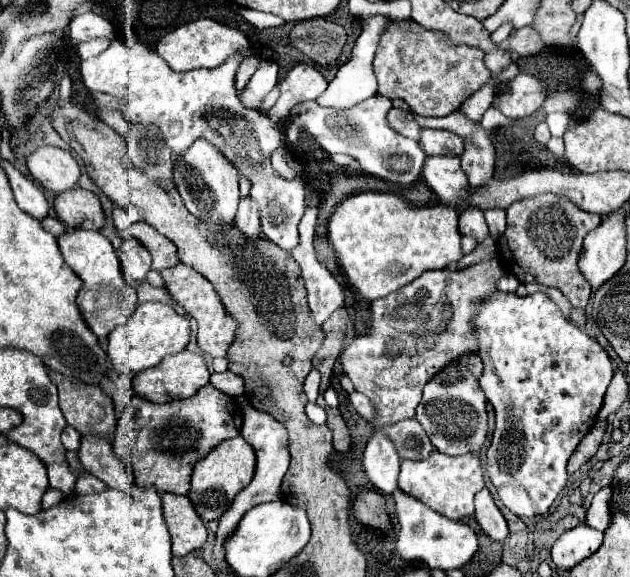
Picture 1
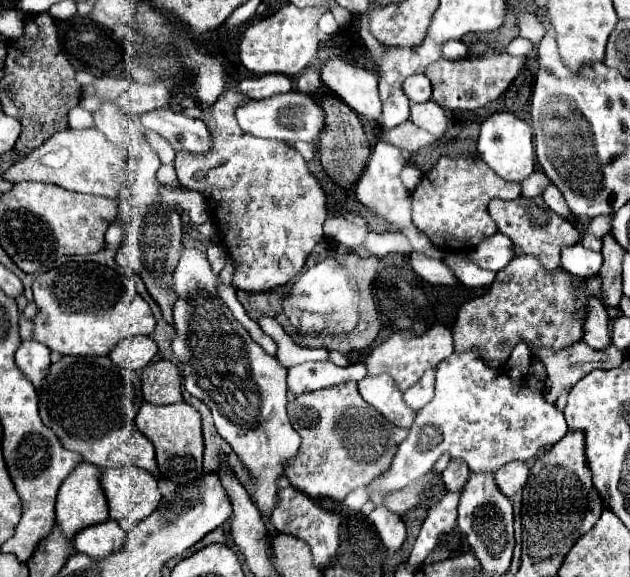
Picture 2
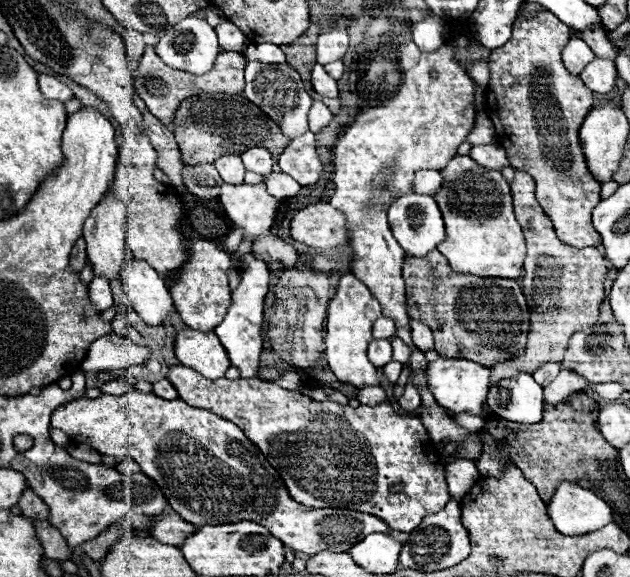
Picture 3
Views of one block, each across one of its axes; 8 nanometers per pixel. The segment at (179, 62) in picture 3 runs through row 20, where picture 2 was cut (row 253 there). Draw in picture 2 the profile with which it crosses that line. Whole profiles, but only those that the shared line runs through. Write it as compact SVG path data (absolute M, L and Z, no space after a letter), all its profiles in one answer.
M198 248L182 250L174 270L174 290L178 300L174 302L176 336L172 340L172 352L178 358L184 388L210 408L218 434L232 446L254 478L254 500L258 510L272 514L278 506L278 478L284 474L284 464L292 460L300 448L300 434L292 428L286 414L286 368L252 340L246 328L232 316L230 308L218 296L216 274L210 268L206 252Z

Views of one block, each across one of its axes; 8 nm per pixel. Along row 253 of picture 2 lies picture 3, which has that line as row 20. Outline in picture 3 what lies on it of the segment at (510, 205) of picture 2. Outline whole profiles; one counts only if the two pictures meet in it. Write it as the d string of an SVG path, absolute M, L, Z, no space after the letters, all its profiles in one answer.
M540 10L530 18L518 16L512 26L512 38L504 46L492 50L488 58L490 84L486 90L486 112L496 126L496 136L500 138L508 154L508 162L518 170L526 170L534 178L536 200L546 212L546 216L552 220L556 236L564 244L582 250L598 248L602 244L602 238L590 224L590 212L594 210L594 204L598 204L598 200L602 198L600 182L588 170L578 138L578 130L594 104L592 90L588 90L582 80L578 76L572 76L562 64L562 48L570 40L570 36L572 30L548 10Z

